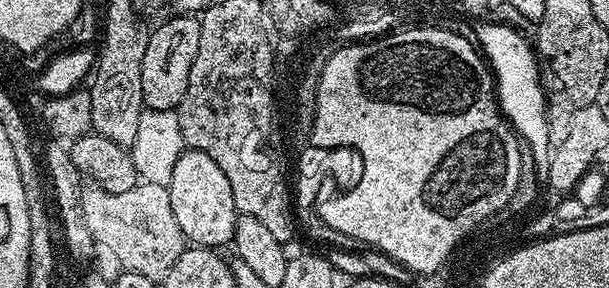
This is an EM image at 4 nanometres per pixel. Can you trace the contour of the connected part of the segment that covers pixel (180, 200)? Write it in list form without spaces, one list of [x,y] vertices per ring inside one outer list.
[[[187,148],[172,167],[169,186],[172,215],[180,223],[180,231],[191,246],[217,250],[218,245],[229,246],[234,239],[239,212],[236,199],[232,199],[232,186],[220,167],[204,151]]]

